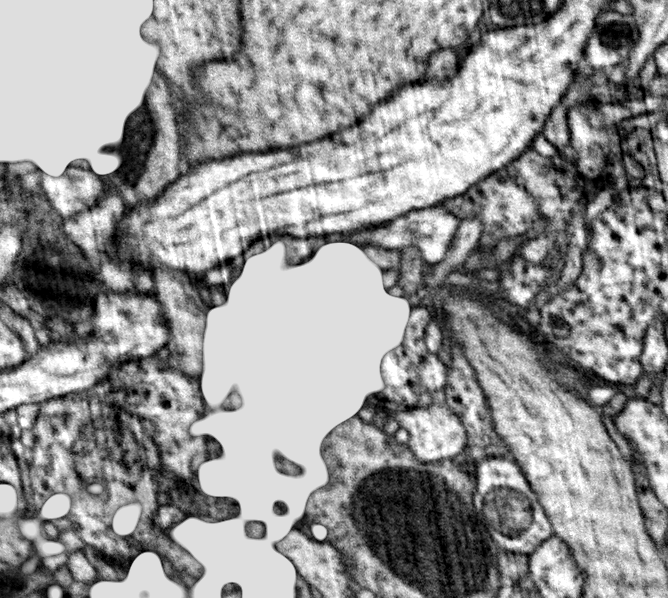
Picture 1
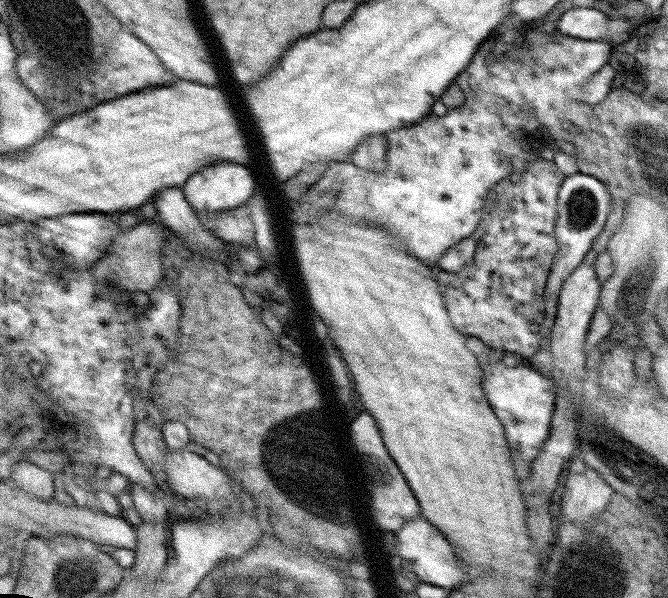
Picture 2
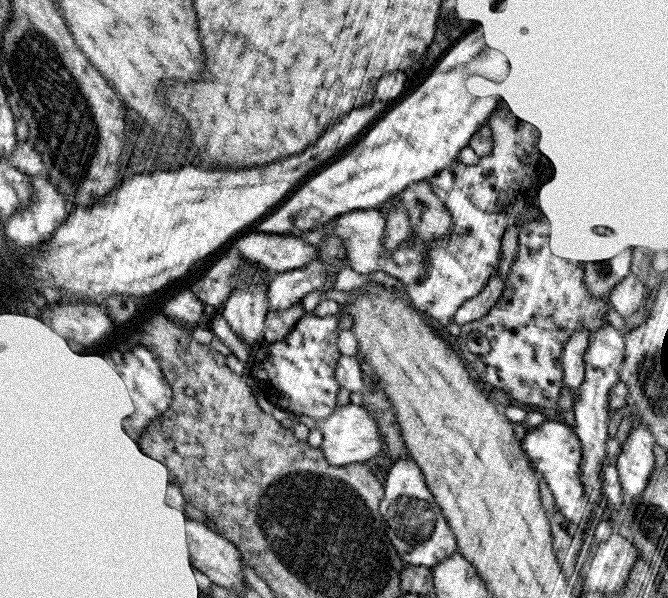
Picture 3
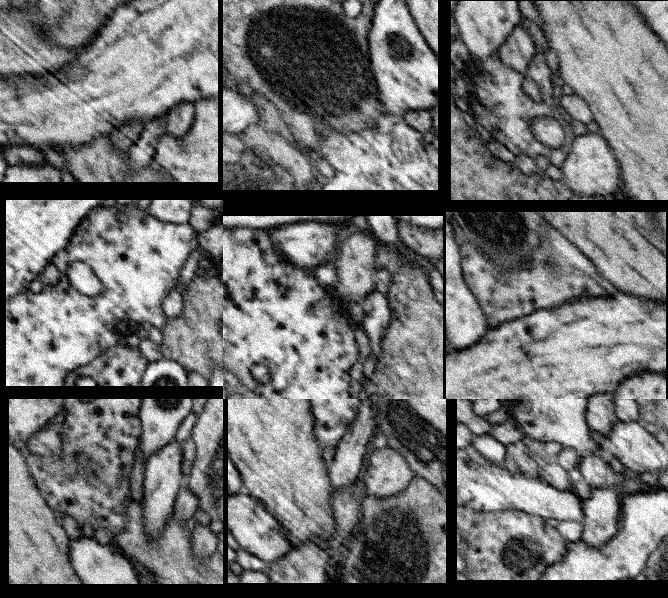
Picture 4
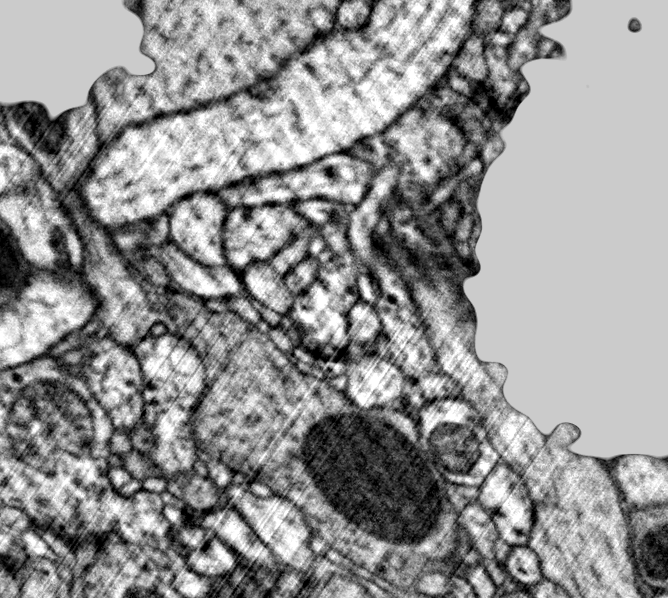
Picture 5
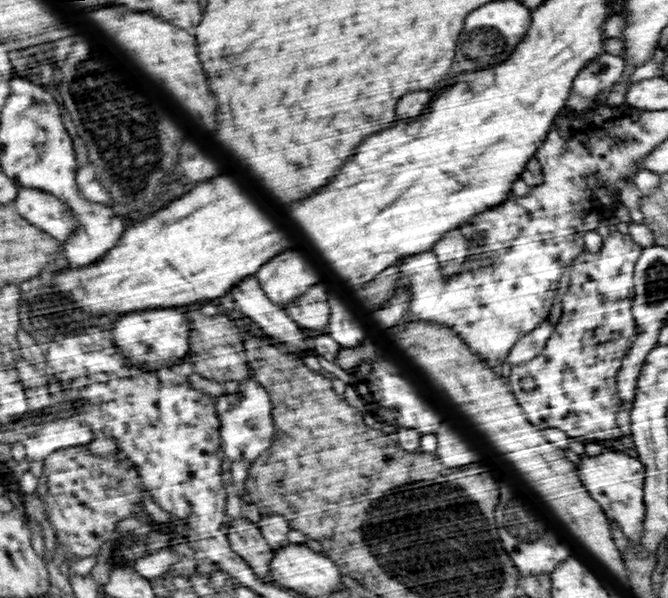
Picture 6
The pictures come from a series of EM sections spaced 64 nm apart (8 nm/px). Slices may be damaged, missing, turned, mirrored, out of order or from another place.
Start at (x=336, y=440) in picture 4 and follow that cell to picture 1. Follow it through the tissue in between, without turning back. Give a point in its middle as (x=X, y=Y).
(x=644, y=424)

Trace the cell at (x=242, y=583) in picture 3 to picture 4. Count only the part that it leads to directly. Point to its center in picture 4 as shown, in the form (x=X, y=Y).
(x=639, y=452)

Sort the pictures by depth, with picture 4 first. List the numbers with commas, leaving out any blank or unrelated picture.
4, 2, 6, 3, 1, 5

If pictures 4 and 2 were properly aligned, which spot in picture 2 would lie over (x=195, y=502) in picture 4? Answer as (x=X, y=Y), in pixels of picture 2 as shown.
(x=611, y=318)

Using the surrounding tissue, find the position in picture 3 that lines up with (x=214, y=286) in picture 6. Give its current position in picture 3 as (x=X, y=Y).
(x=146, y=284)

